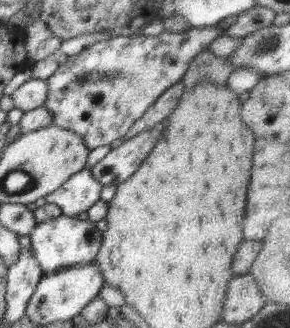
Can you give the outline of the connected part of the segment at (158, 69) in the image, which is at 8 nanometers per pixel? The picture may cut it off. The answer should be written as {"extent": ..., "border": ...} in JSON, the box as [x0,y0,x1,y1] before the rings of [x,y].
{"extent":[45,25,225,149],"border":[[[216,25],[192,27],[186,33],[165,31],[159,36],[116,36],[89,46],[69,56],[46,82],[49,95],[45,106],[53,114],[52,124],[78,133],[90,149],[111,144],[122,138],[140,120],[155,100],[178,82],[190,62],[225,29]]]}

